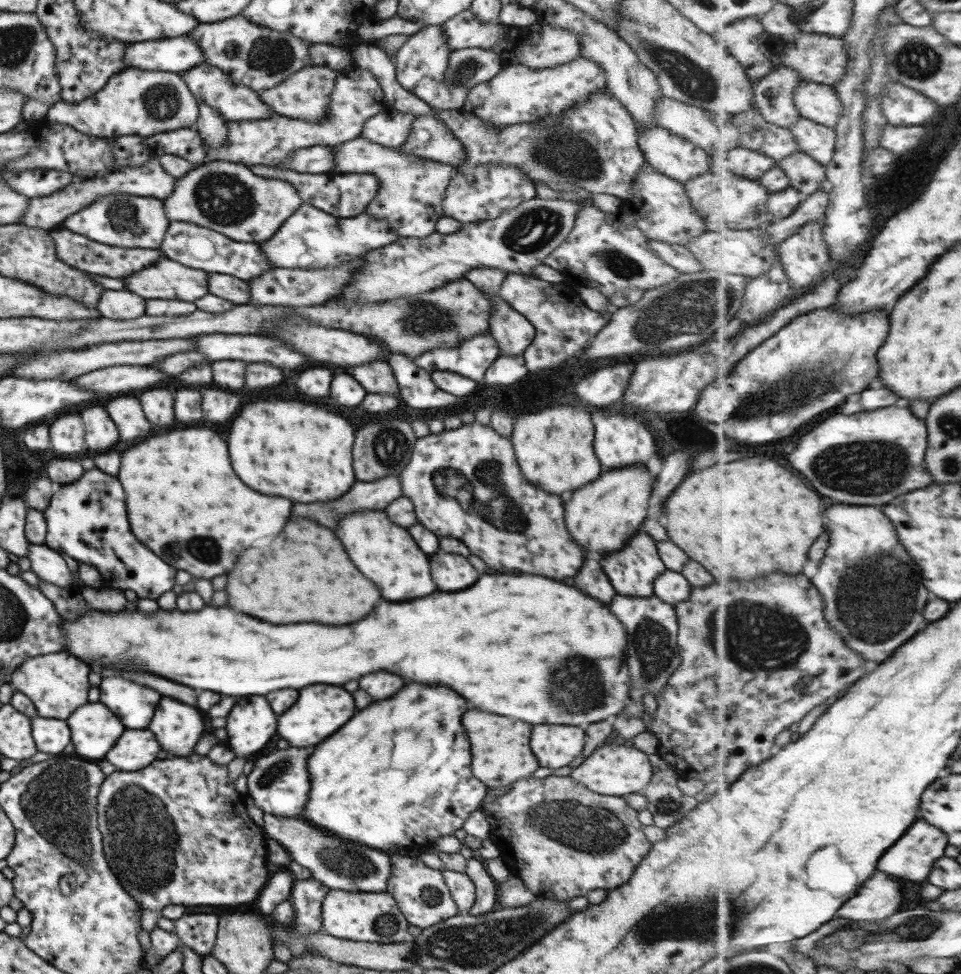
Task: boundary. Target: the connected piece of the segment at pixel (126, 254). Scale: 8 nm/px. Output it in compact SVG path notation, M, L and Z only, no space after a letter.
M55 228L49 230L49 236L53 238L55 244L55 254L57 258L61 258L61 262L65 262L67 266L73 266L77 270L83 272L91 272L91 274L107 274L109 278L123 278L129 276L131 272L137 272L149 264L153 264L153 260L157 260L159 256L163 256L159 250L137 250L137 248L117 248L117 246L105 246L99 242L91 242L91 239L79 234L73 234L65 228Z

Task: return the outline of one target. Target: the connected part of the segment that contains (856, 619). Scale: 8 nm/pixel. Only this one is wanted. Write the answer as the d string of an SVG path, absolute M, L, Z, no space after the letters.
M833 504L829 506L827 516L831 530L831 546L819 574L813 578L813 585L827 598L825 618L829 618L831 626L839 630L847 646L861 654L861 658L885 662L899 646L903 646L909 638L913 638L921 628L927 626L927 620L923 618L923 608L929 602L929 590L925 584L921 584L923 572L913 562L905 546L899 542L897 528L885 516L881 506Z

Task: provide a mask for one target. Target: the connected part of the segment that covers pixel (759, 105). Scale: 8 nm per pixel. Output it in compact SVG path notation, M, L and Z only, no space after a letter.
M775 67L755 85L755 108L773 124L790 128L800 121L800 111L796 105L796 90L803 81L801 75L792 68Z

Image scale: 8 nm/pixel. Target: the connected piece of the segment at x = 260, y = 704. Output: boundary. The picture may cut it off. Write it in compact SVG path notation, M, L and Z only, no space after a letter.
M263 696L239 698L227 716L227 726L225 726L227 740L223 743L233 751L235 758L253 760L259 756L257 752L261 752L265 748L265 744L273 738L275 726L277 726L277 716L271 712L271 708Z

